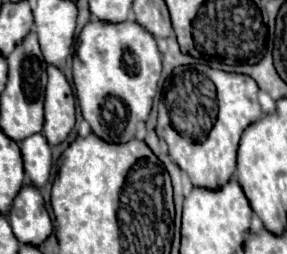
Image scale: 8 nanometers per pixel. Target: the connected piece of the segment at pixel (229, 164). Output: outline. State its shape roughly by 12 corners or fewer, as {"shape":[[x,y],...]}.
{"shape":[[212,70],[218,120],[184,140],[158,106],[158,134],[192,186],[220,190],[242,132],[262,118],[250,76]]}

